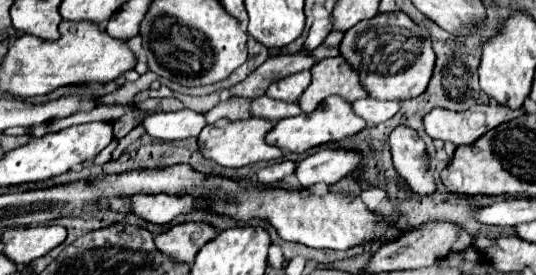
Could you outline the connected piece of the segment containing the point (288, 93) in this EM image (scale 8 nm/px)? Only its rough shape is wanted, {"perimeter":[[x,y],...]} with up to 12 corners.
{"perimeter":[[310,72],[270,84],[266,96],[294,102],[310,86]]}

